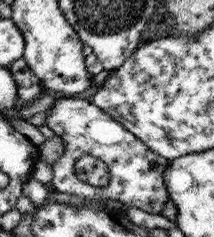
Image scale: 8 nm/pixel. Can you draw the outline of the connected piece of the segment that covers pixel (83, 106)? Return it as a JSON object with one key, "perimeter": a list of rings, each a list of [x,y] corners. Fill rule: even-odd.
{"perimeter":[[[80,98],[57,99],[49,110],[46,125],[54,131],[55,137],[63,139],[65,149],[63,155],[52,164],[53,177],[49,182],[52,189],[61,193],[70,193],[79,196],[86,202],[93,200],[103,201],[114,199],[123,205],[138,207],[147,213],[161,213],[165,203],[170,200],[170,192],[166,186],[165,173],[170,160],[162,154],[155,153],[141,139],[137,138],[122,123],[115,121],[106,110],[99,109],[94,103]],[[83,155],[93,155],[107,164],[110,173],[110,180],[107,186],[95,187],[79,180],[75,174],[75,163]]]}

